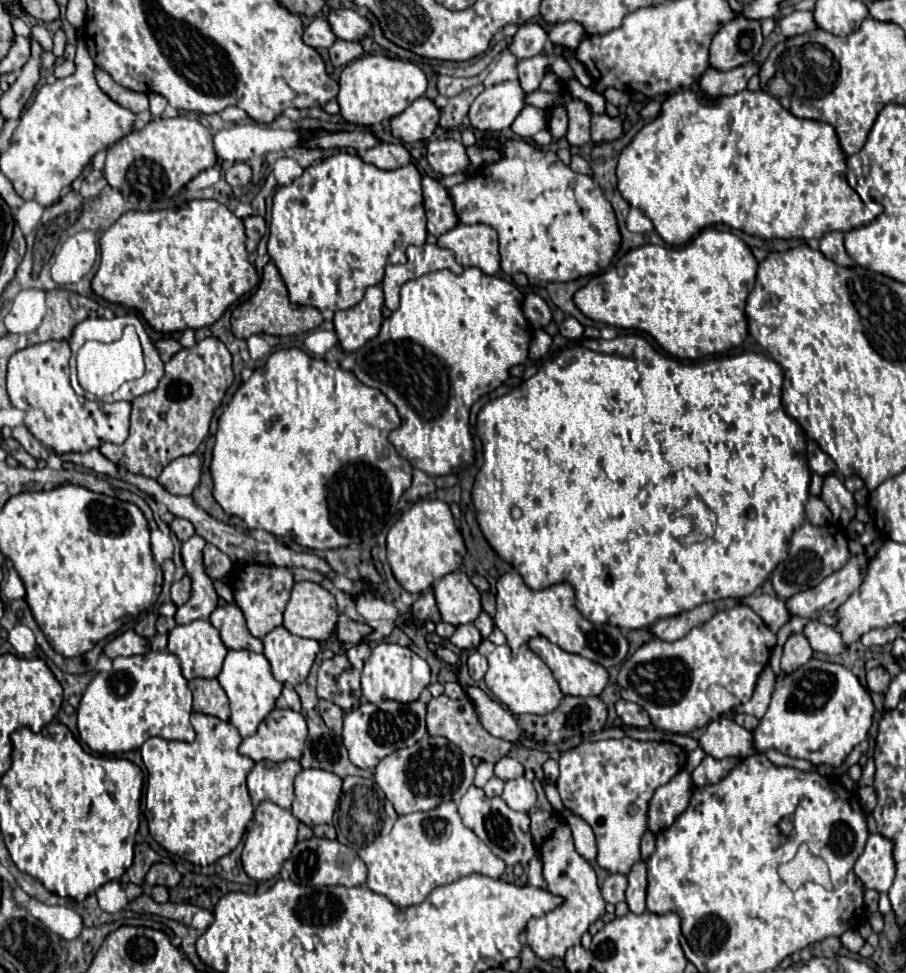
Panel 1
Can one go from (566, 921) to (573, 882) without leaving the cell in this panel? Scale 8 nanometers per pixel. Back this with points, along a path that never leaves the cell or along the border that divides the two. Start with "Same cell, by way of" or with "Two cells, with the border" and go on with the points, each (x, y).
Same cell, by way of (573, 902)

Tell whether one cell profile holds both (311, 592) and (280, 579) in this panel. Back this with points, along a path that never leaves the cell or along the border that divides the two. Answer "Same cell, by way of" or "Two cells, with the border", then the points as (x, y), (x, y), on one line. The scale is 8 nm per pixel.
Two cells, with the border (283, 626), (284, 610), (286, 604), (288, 603), (288, 600), (290, 599), (290, 594), (295, 582)

